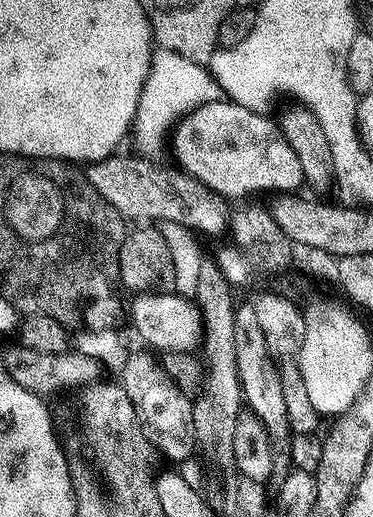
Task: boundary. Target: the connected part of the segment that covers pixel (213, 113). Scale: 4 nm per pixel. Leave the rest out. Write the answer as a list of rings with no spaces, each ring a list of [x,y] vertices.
[[[217,101],[213,105],[198,107],[196,111],[191,113],[193,117],[189,122],[183,123],[183,128],[179,131],[179,155],[183,155],[183,163],[187,163],[187,167],[191,167],[191,171],[195,171],[195,175],[198,175],[199,179],[207,179],[207,183],[211,183],[211,189],[219,187],[216,195],[220,191],[247,191],[247,187],[268,187],[271,192],[271,183],[275,183],[275,193],[298,192],[299,188],[295,186],[295,183],[298,183],[301,188],[304,186],[303,170],[301,169],[301,161],[297,161],[297,153],[293,153],[289,141],[283,139],[283,134],[279,132],[278,126],[272,120],[270,123],[269,120],[262,119],[263,115],[259,111],[250,111],[230,101]]]

